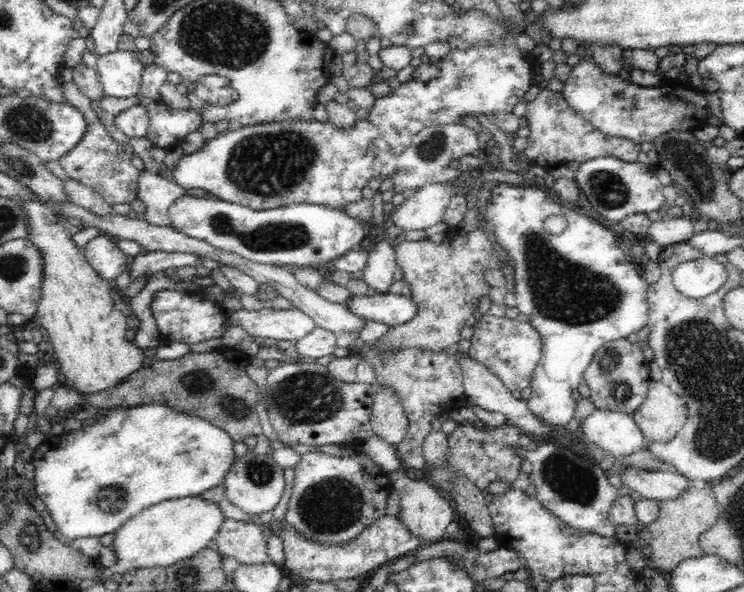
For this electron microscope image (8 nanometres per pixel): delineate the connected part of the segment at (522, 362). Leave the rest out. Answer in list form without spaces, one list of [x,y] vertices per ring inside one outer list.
[[[489,312],[474,327],[470,350],[472,359],[486,366],[512,392],[531,388],[531,377],[542,359],[542,338],[528,322],[496,318]]]

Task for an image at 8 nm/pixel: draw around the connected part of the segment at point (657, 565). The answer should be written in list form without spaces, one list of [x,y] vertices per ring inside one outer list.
[[[694,481],[688,490],[684,490],[680,498],[660,500],[658,506],[660,507],[658,518],[646,528],[651,534],[650,548],[652,548],[648,566],[668,575],[685,560],[704,556],[705,552],[700,546],[699,538],[716,524],[719,517],[719,506],[713,493],[712,483]]]

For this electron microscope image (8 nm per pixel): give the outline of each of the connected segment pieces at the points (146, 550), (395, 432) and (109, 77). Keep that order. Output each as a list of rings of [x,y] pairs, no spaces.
[[[184,497],[150,505],[150,508],[142,510],[114,532],[110,546],[115,551],[117,561],[108,567],[108,574],[106,568],[102,572],[104,576],[110,576],[129,569],[167,567],[179,560],[189,559],[208,547],[225,520],[222,504],[206,500],[205,497]]]
[[[382,389],[375,395],[371,427],[374,435],[392,445],[405,439],[409,431],[409,419],[392,391]]]
[[[118,49],[112,54],[104,54],[98,56],[96,60],[96,70],[99,79],[103,84],[105,96],[114,96],[114,98],[130,98],[140,90],[140,82],[142,80],[142,72],[144,65],[137,59],[138,51],[126,52]]]

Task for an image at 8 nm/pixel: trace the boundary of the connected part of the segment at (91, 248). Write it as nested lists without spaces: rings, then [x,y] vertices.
[[[103,233],[86,244],[83,254],[94,270],[111,283],[128,268],[126,255],[109,235]]]

